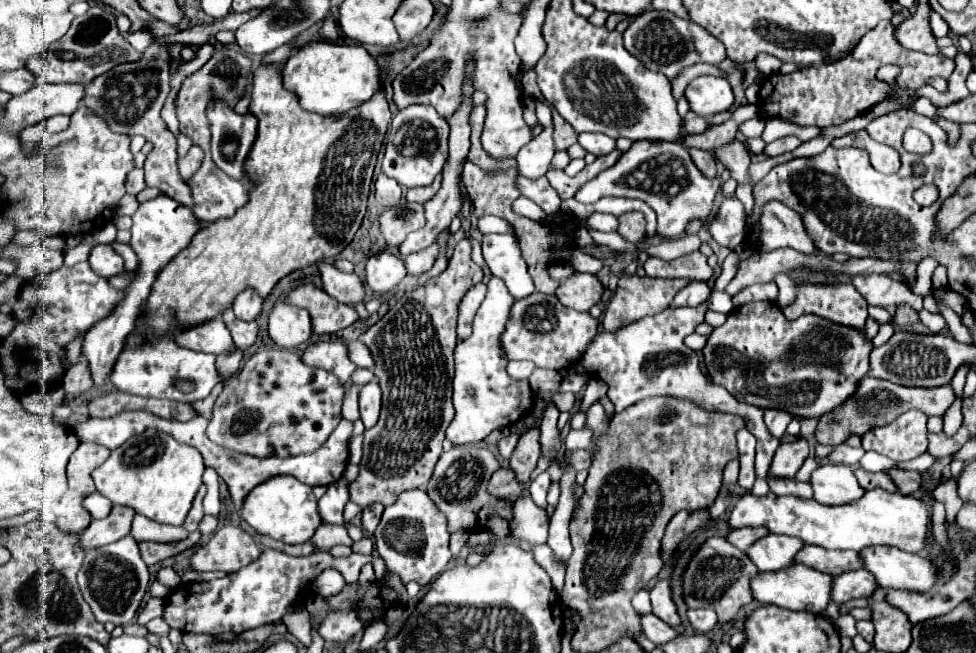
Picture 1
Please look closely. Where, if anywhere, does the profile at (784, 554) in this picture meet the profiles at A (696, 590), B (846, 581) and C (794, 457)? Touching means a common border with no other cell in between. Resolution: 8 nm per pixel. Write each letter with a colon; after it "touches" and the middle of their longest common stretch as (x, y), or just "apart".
A: touches (751, 560)
B: apart
C: apart

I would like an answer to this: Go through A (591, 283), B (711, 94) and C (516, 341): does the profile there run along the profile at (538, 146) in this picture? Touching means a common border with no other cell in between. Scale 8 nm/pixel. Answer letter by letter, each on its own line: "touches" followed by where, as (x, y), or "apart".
A: apart
B: apart
C: apart

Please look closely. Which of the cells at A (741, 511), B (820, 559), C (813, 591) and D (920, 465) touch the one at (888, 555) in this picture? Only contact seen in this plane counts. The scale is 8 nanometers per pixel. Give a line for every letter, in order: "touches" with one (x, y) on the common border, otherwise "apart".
A: touches (891, 546)
B: touches (860, 559)
C: apart
D: apart

